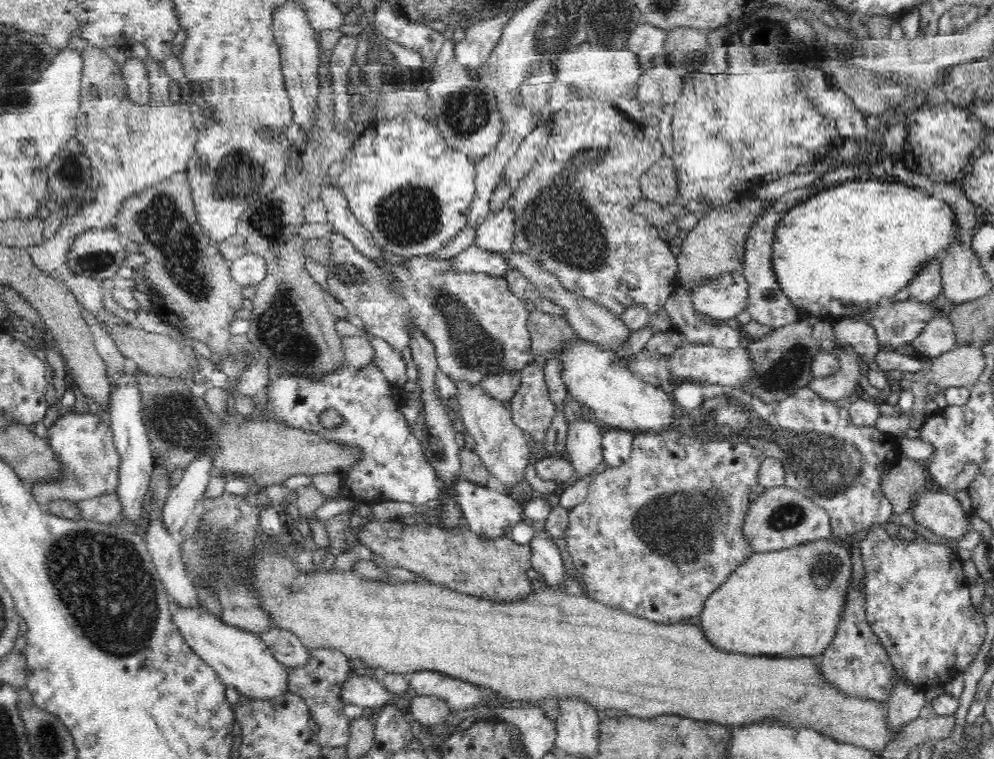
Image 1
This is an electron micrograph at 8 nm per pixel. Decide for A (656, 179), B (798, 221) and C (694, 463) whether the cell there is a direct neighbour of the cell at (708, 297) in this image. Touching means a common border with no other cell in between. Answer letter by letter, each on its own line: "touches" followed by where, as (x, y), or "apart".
A: apart
B: apart
C: apart

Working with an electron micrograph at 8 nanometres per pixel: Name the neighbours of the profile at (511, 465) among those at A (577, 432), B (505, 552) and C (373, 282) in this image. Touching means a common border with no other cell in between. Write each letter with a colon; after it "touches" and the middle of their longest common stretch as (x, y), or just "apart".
A: apart
B: apart
C: touches (467, 383)

